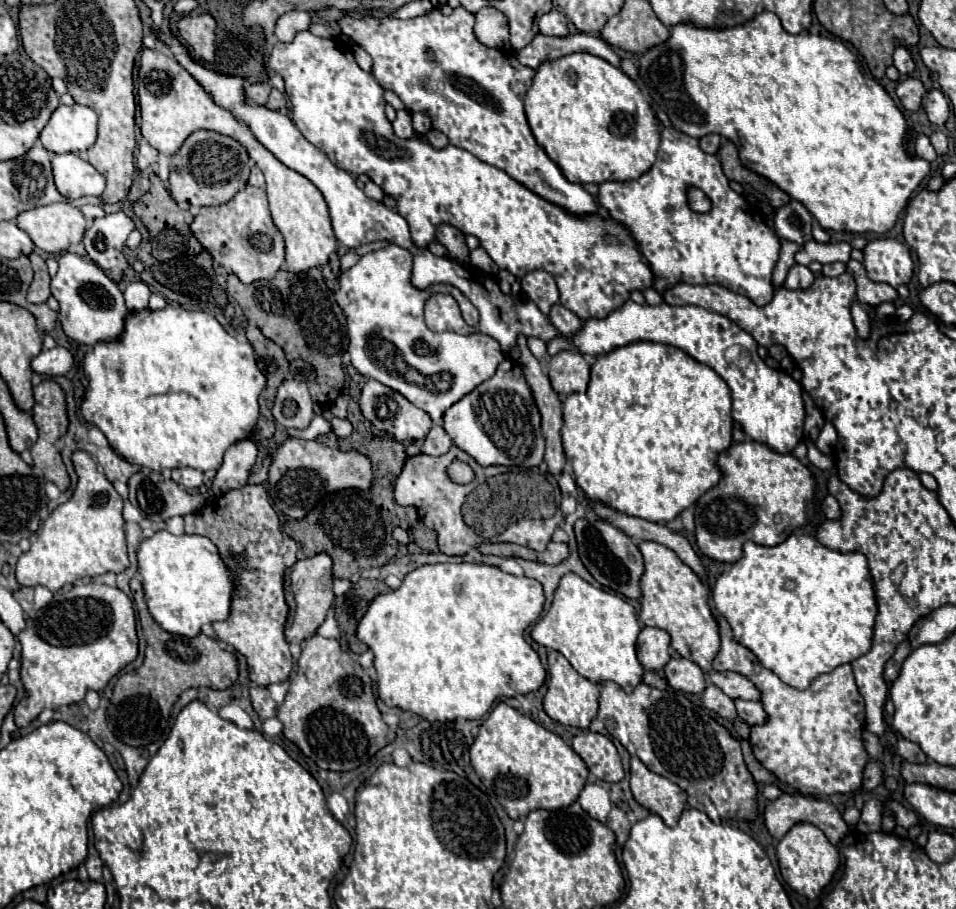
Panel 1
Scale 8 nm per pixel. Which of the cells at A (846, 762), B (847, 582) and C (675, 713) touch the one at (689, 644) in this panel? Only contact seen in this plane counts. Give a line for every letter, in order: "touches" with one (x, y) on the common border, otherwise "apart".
A: touches (719, 638)
B: touches (710, 599)
C: apart

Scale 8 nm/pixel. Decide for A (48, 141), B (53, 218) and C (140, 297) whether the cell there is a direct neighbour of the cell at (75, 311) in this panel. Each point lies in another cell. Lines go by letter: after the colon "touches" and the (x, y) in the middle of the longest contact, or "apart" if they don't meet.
A: apart
B: touches (64, 252)
C: touches (124, 302)

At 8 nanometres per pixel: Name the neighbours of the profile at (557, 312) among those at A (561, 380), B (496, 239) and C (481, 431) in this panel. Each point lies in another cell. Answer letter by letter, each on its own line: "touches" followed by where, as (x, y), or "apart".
A: touches (561, 351)
B: touches (571, 311)
C: apart

